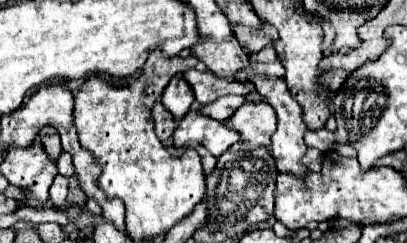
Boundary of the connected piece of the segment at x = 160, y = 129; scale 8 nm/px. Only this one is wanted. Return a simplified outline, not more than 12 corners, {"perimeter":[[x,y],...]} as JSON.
{"perimeter":[[162,103],[152,109],[156,135],[166,141],[174,129],[174,117]]}

